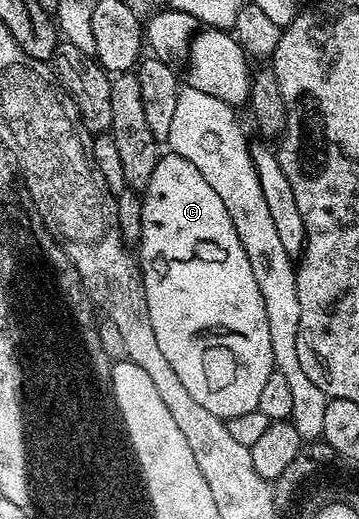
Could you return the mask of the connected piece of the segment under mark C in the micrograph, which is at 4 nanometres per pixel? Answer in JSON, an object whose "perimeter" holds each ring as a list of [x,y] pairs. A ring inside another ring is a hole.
{"perimeter":[[[174,154],[160,155],[157,170],[153,170],[153,178],[149,178],[149,186],[142,192],[143,209],[141,210],[141,234],[137,241],[137,259],[143,274],[143,289],[149,306],[149,322],[153,322],[153,334],[157,334],[157,342],[169,366],[173,366],[177,378],[181,378],[181,386],[189,390],[189,394],[199,405],[205,406],[209,414],[220,416],[224,422],[241,414],[258,409],[261,390],[269,374],[275,371],[273,358],[273,342],[269,342],[269,318],[265,314],[265,302],[261,298],[261,290],[257,290],[257,278],[253,278],[253,266],[249,266],[249,254],[245,254],[245,246],[241,246],[241,238],[237,238],[237,230],[233,230],[233,218],[229,218],[229,210],[225,210],[225,202],[221,202],[217,190],[205,182],[201,170],[193,166],[185,158]]]}

